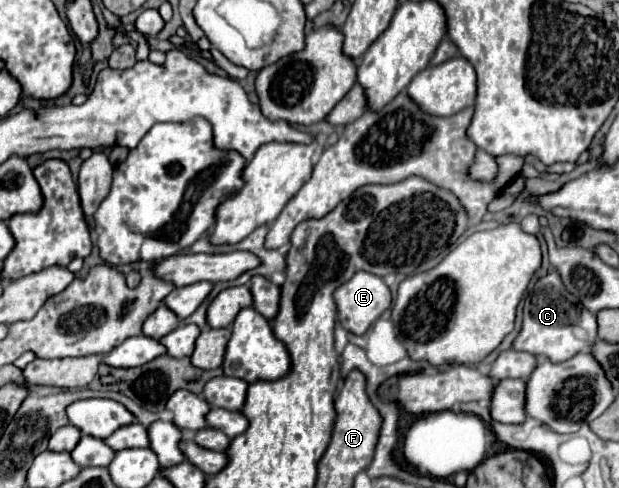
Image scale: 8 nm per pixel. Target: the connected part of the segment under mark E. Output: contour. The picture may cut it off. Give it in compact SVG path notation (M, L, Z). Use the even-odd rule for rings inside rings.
M357 272L335 290L339 322L347 332L365 334L369 326L391 306L391 292L383 278Z

